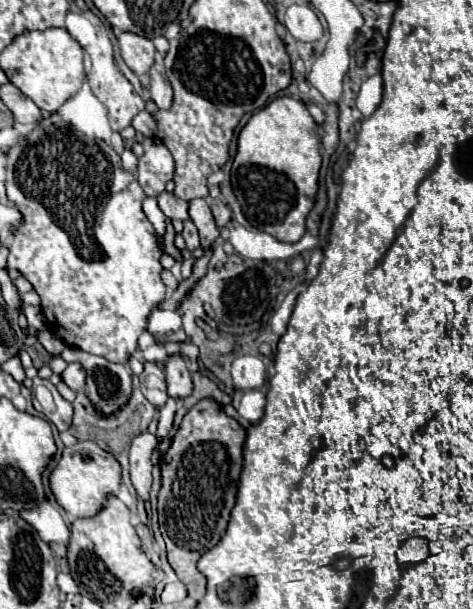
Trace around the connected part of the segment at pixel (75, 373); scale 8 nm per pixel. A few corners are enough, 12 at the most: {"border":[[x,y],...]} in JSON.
{"border":[[69,364],[61,380],[73,390],[85,390],[81,364]]}

